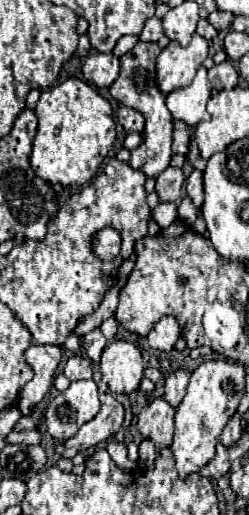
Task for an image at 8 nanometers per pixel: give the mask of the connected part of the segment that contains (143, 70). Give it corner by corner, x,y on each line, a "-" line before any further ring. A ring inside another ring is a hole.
137,42
131,52
121,56
121,72
119,78
111,84
109,92
111,96
121,102
123,106
131,106
133,110
139,110
145,116
145,130
143,130
143,142
131,152
129,164
141,172
145,172
147,178
157,178
171,162
171,140
173,140
173,116
165,106
165,92
157,86
157,70
155,70
155,58
161,52
161,48
155,42

